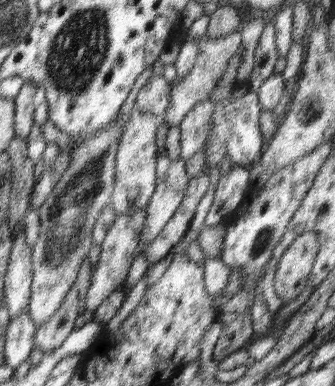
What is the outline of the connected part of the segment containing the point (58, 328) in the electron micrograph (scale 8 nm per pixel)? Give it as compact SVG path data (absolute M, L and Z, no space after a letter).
M75 285L54 316L37 327L34 338L37 348L43 350L45 354L50 354L66 340L66 337L76 328L74 322L78 316L78 302L80 302L80 294Z

